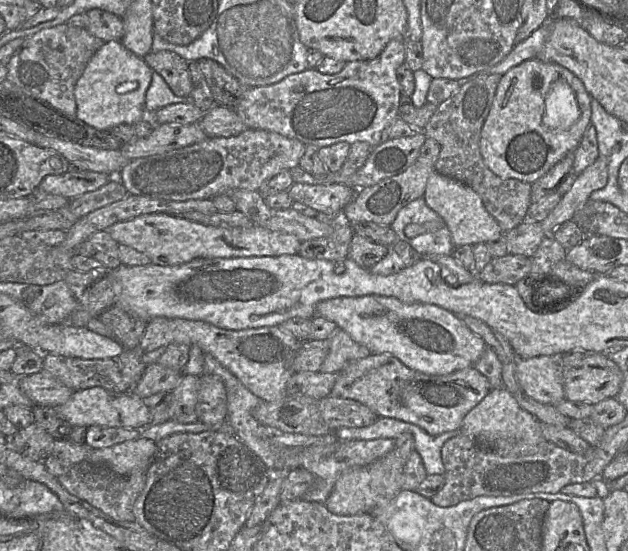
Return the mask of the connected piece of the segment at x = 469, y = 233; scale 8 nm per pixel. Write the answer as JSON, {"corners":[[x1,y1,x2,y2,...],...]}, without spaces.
{"corners":[[434,171,428,178,423,197,426,204,444,219,455,247,486,243,504,234,498,222,484,207,480,196,456,179]]}

